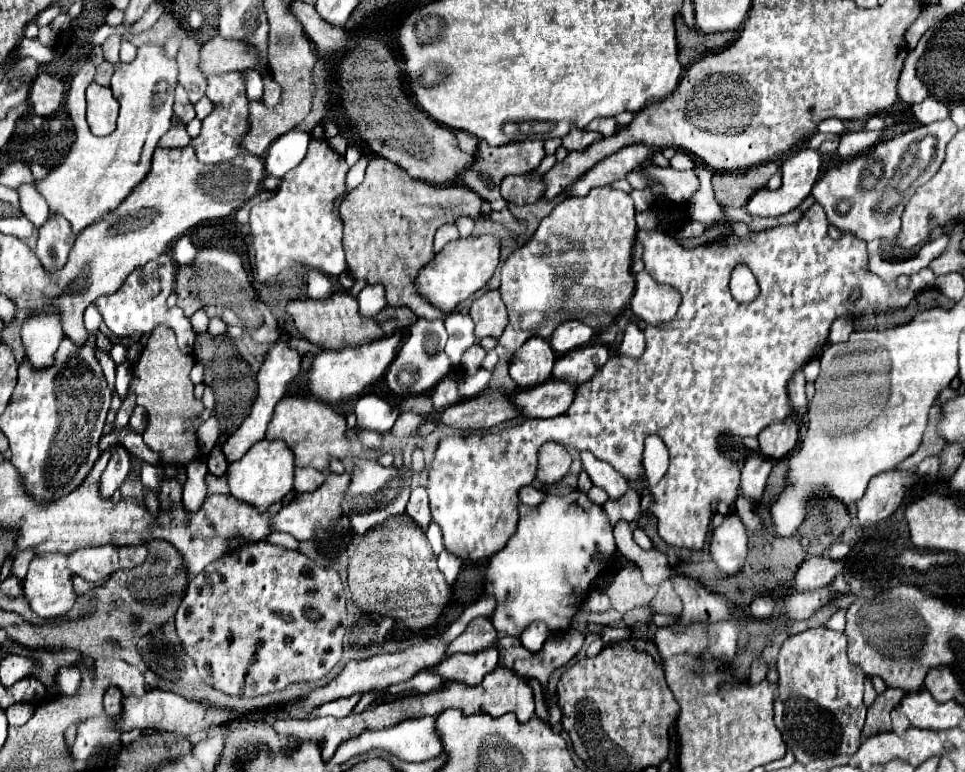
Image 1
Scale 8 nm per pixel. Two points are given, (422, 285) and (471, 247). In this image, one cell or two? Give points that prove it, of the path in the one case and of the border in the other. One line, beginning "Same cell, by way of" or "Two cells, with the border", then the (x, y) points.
Same cell, by way of (426, 289)

